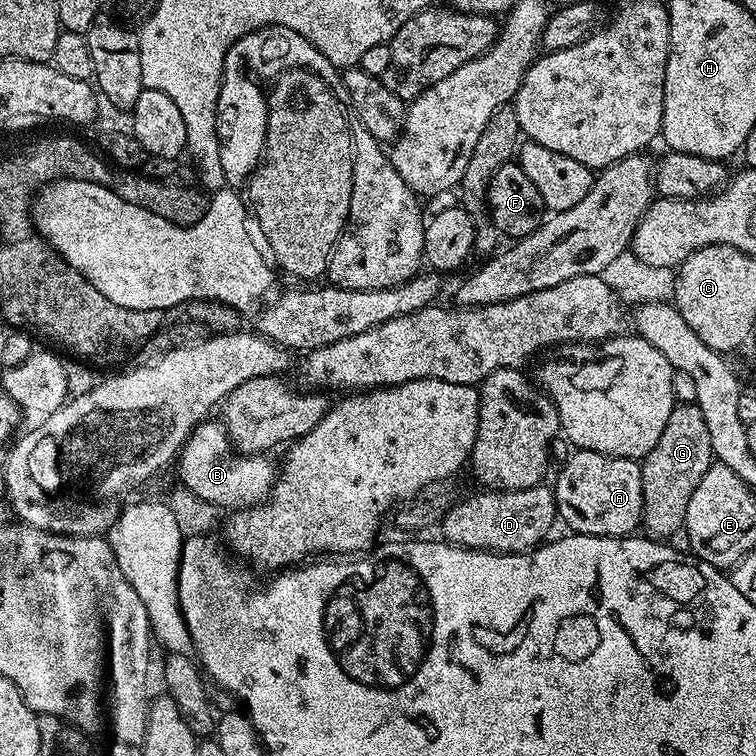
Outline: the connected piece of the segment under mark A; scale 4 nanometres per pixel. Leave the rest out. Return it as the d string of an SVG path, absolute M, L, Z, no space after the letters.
M573 451L573 456L560 468L556 476L556 510L565 529L582 536L631 536L641 527L644 518L642 470L634 460L621 456L607 456L601 452Z

